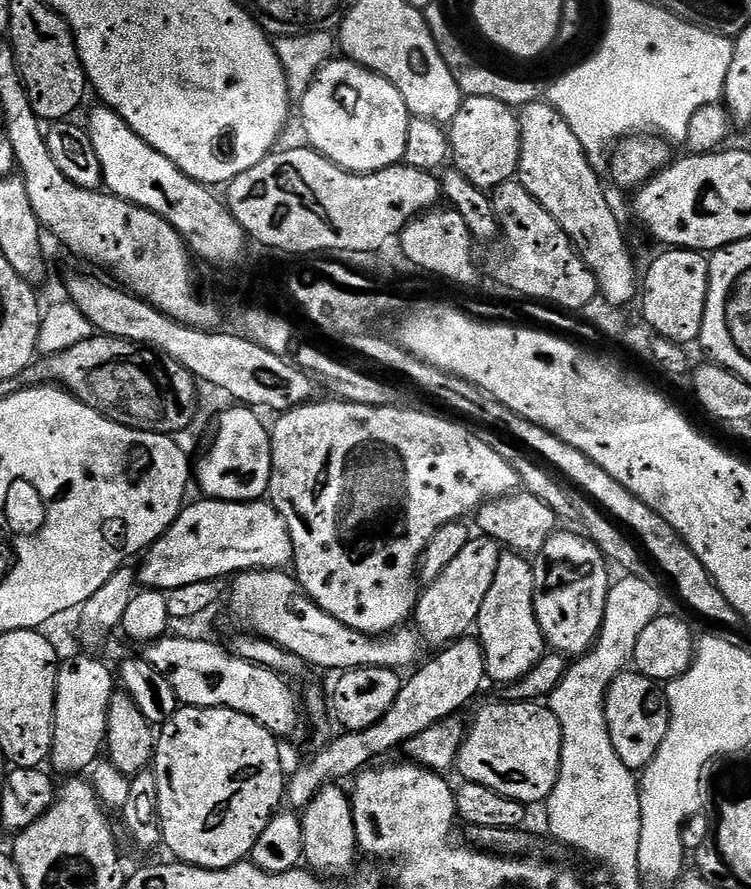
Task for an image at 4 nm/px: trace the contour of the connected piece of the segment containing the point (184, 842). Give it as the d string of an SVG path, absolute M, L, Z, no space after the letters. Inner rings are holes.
M181 706L174 715L159 729L156 737L156 755L154 757L154 771L158 778L158 810L160 811L160 825L162 826L163 847L173 852L175 859L181 864L193 864L196 868L229 868L235 864L247 861L252 855L254 842L266 830L270 818L276 815L286 796L286 771L280 761L280 748L277 737L272 735L254 718L229 708L189 708Z

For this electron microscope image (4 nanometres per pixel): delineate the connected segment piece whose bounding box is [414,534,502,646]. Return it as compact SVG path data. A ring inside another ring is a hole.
M483 534L473 535L466 546L462 546L454 562L450 562L450 566L446 566L446 570L442 570L442 574L438 574L438 578L431 580L421 591L416 601L414 628L425 645L447 646L467 637L475 629L478 610L482 610L482 602L490 586L494 586L494 573L498 571L501 551L502 546L497 540Z

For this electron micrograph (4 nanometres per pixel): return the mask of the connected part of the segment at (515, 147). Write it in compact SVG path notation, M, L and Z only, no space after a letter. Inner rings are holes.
M465 97L448 125L448 142L453 165L474 186L490 192L519 173L521 130L515 109L494 98Z

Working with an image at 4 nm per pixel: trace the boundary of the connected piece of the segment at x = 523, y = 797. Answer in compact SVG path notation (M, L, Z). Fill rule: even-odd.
M540 702L484 704L476 712L460 748L458 772L470 782L490 786L525 806L547 801L554 790L562 762L562 726Z

